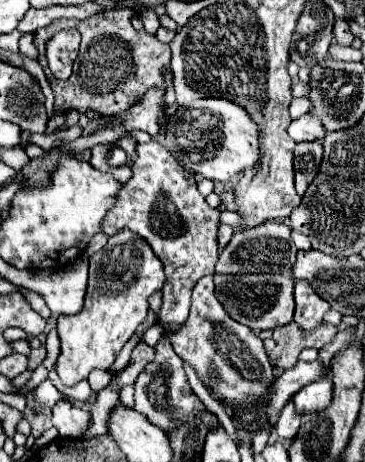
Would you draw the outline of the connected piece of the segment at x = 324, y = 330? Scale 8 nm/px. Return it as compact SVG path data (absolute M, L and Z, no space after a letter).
M291 321L273 331L273 339L277 341L277 347L269 353L269 359L281 371L293 369L293 365L299 361L299 353L305 347L321 349L323 345L333 341L335 335L337 335L337 327L331 323L325 323L315 331L303 331Z

